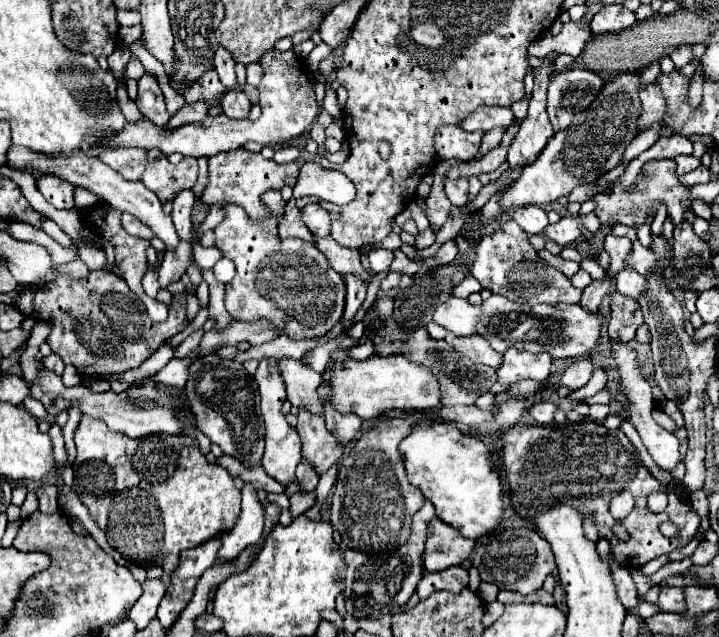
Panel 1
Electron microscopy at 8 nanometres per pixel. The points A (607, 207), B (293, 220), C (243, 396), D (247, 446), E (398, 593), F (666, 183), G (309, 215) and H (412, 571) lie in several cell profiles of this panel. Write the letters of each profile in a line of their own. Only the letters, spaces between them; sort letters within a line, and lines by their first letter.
A F
B
C D
E H
G

